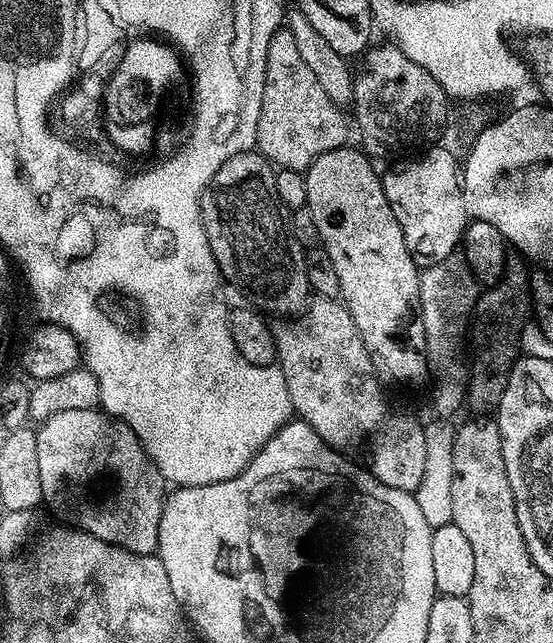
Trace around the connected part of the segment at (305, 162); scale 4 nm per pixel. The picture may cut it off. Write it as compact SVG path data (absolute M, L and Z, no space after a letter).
M281 30L274 34L274 38L270 40L270 50L266 56L266 86L262 94L262 114L258 118L258 134L256 135L256 148L260 155L268 159L269 164L275 166L277 169L289 168L295 172L304 172L316 159L322 154L326 154L335 148L345 147L349 143L348 140L348 124L350 128L350 120L346 117L345 109L338 107L329 96L326 90L322 90L322 86L318 83L318 78L314 78L314 70L310 70L310 66L306 66L306 58L302 58L302 50L298 46L298 42L293 35L287 30Z

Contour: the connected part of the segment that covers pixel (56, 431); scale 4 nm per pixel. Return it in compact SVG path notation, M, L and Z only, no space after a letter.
M100 408L90 410L64 410L62 414L54 414L54 418L43 421L36 432L38 438L38 474L42 474L42 494L46 504L49 504L56 512L65 512L69 516L71 523L79 528L81 532L88 532L94 538L102 538L119 548L130 550L134 554L153 555L158 549L158 532L162 522L162 510L166 499L166 481L164 475L156 469L156 464L146 454L146 450L140 445L140 439L126 426L123 420L109 416L107 412Z

